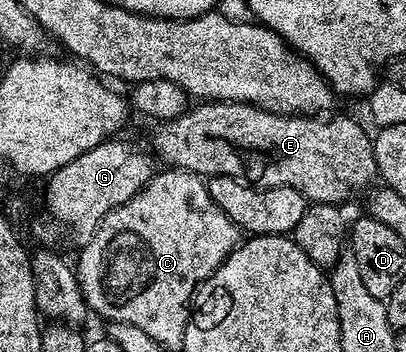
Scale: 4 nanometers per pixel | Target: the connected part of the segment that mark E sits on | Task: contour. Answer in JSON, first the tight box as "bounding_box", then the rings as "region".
{"bounding_box":[152,101,377,205],"region":[[[200,101],[189,106],[178,117],[163,120],[159,124],[160,132],[152,139],[156,146],[154,155],[169,168],[192,171],[201,177],[234,177],[261,189],[289,187],[298,189],[298,193],[302,193],[305,199],[313,203],[344,205],[351,195],[358,194],[363,187],[373,186],[372,179],[377,178],[376,162],[372,148],[373,136],[364,132],[362,124],[355,123],[344,115],[335,115],[279,115],[249,103]]]}

